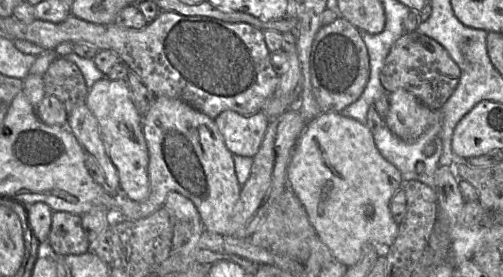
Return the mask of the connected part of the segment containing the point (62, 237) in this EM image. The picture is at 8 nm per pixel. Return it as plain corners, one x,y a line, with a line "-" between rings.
53,211
47,243
57,256
81,255
88,252
90,245
82,228
82,217

